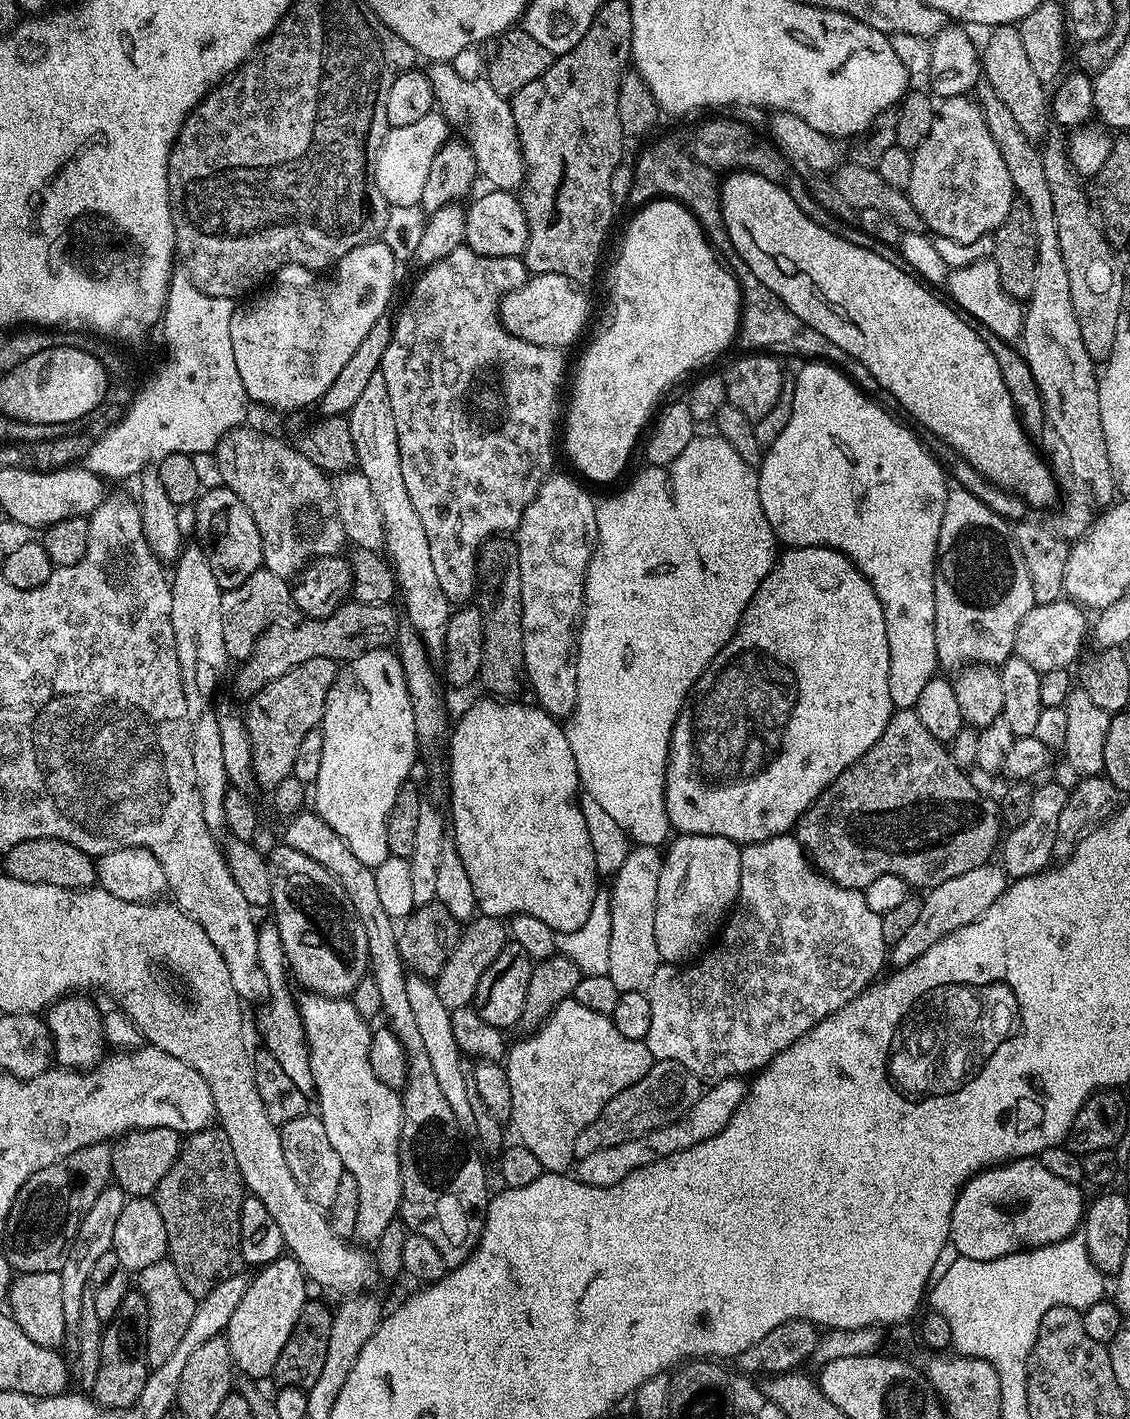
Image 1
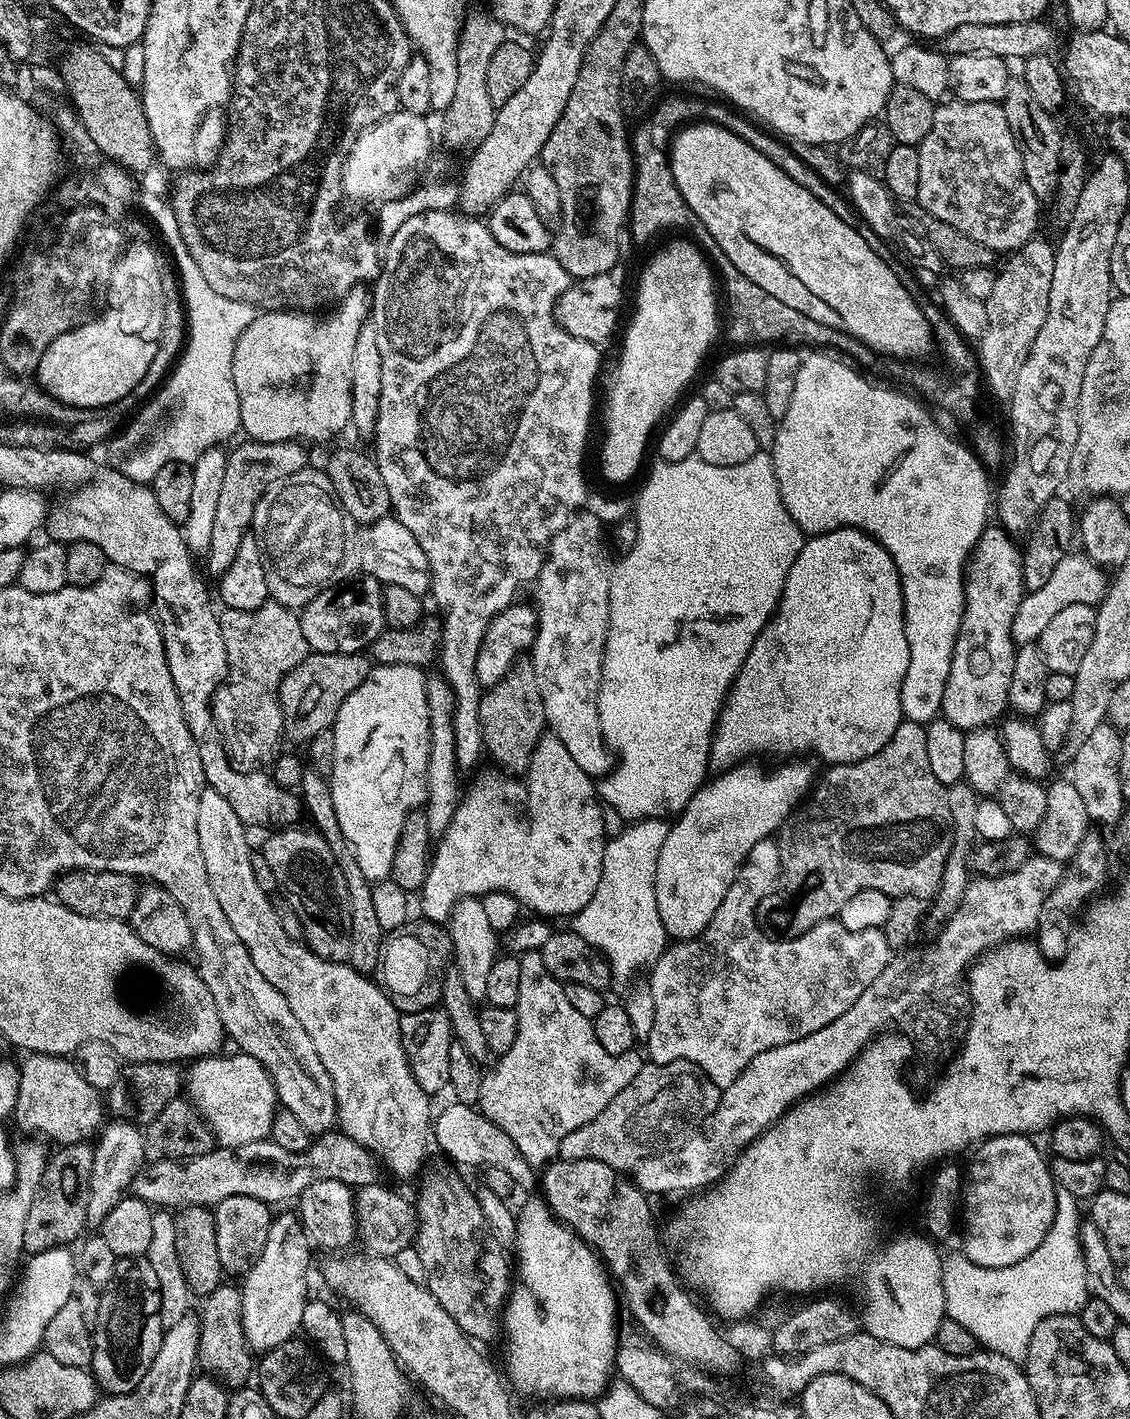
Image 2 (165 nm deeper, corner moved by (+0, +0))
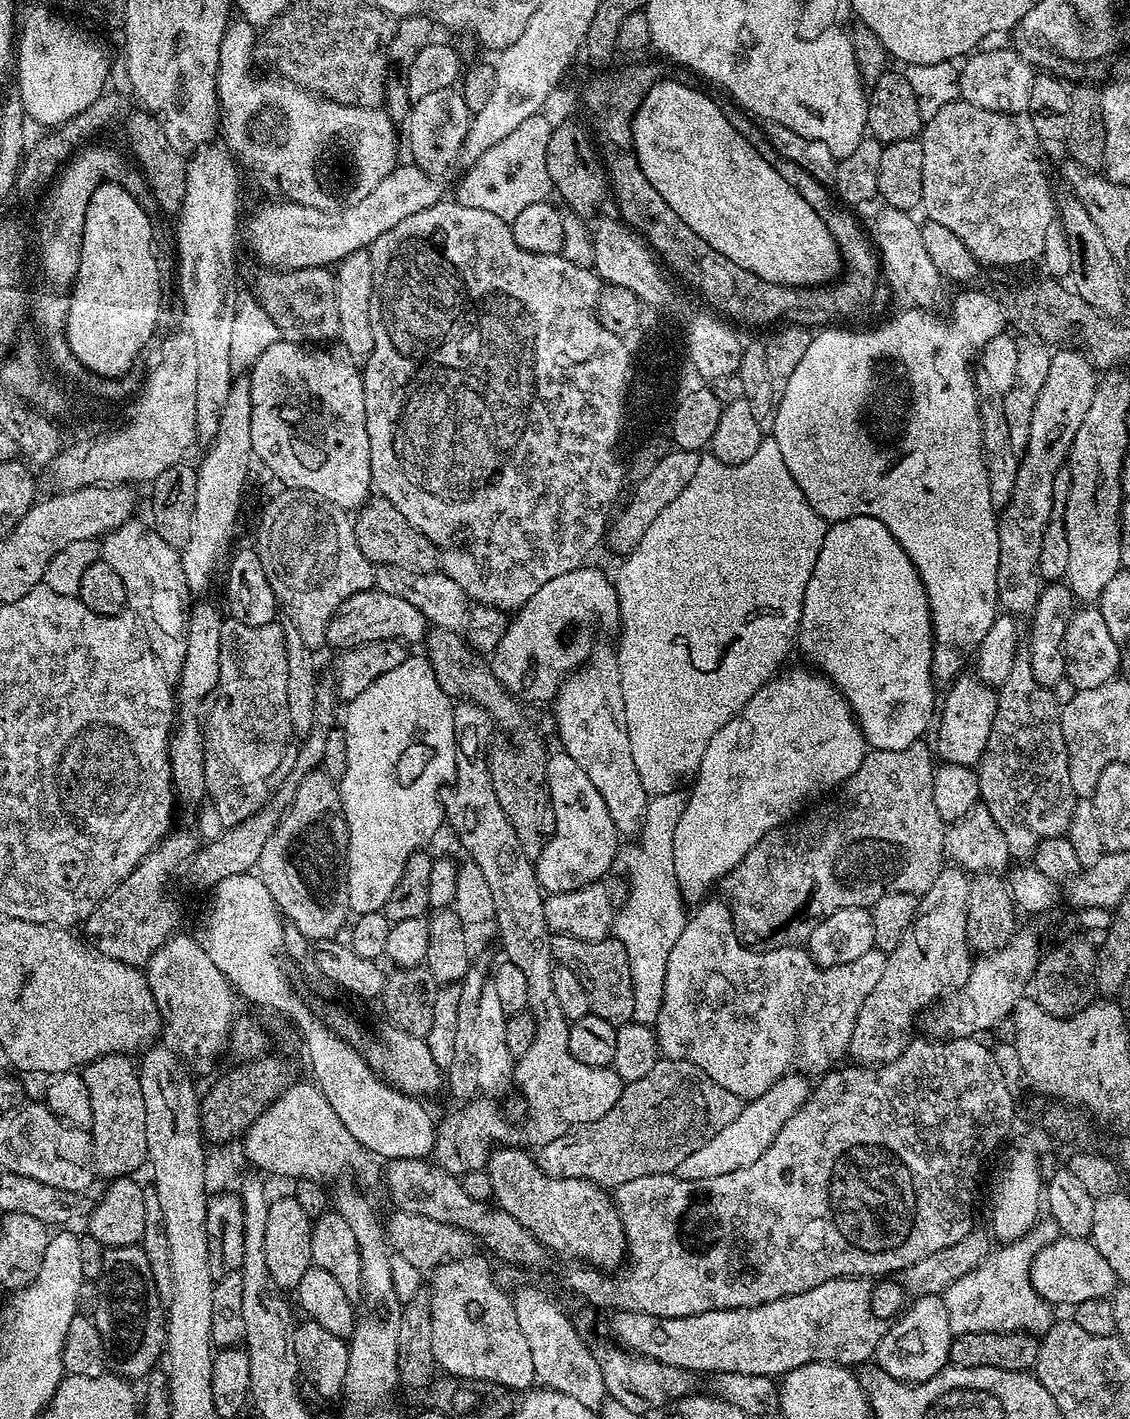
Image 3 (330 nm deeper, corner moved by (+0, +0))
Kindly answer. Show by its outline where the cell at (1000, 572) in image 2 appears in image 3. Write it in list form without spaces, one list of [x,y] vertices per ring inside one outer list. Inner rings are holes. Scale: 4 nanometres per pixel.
[[[961,674],[945,692],[948,693],[945,696],[943,693],[942,707],[938,712],[940,737],[937,738],[936,744],[934,743],[935,751],[939,759],[946,764],[979,765],[984,757],[986,742],[990,738],[990,730],[994,726],[997,689],[984,683],[975,674]]]

